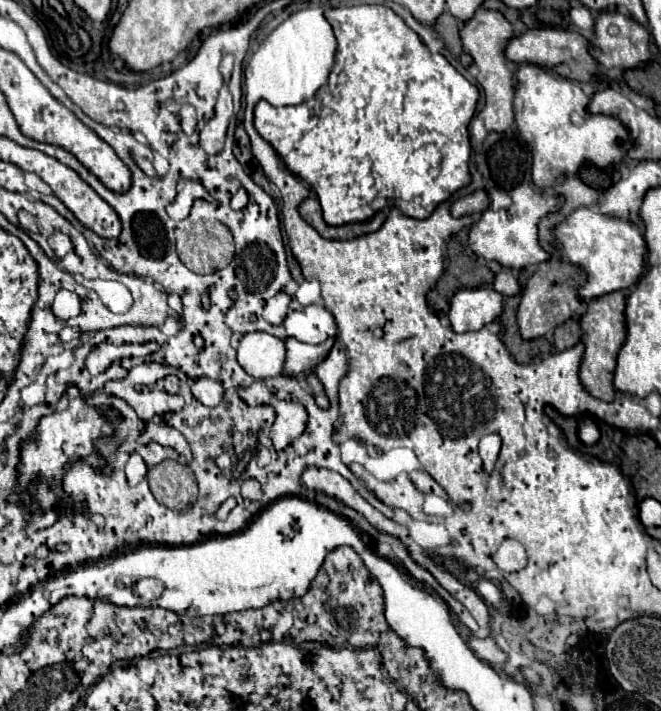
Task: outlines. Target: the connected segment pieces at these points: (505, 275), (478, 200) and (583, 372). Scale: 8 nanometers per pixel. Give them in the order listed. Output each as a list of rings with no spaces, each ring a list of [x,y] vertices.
[[[500,272],[500,274],[496,274],[494,290],[500,292],[502,296],[514,296],[514,294],[518,294],[520,288],[518,288],[516,278],[510,272]]]
[[[476,190],[476,192],[468,194],[468,196],[458,198],[452,204],[452,216],[460,218],[460,216],[470,216],[470,214],[480,214],[484,210],[488,210],[488,206],[490,206],[488,194],[484,190]]]
[[[610,292],[600,298],[594,298],[588,302],[588,308],[580,320],[580,326],[586,336],[586,350],[582,356],[582,366],[580,366],[580,382],[598,400],[612,402],[616,398],[616,390],[612,384],[614,370],[616,370],[616,356],[618,350],[624,344],[626,338],[626,324],[624,324],[624,304],[626,296],[624,292]]]

